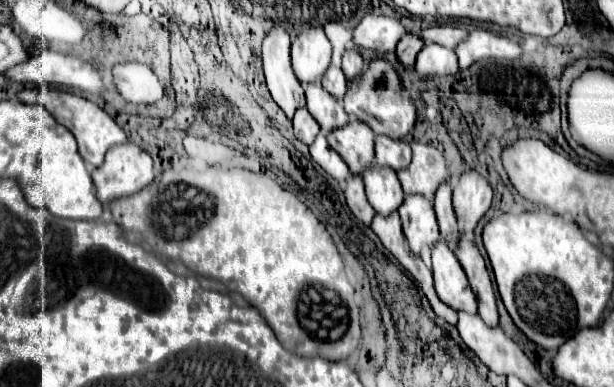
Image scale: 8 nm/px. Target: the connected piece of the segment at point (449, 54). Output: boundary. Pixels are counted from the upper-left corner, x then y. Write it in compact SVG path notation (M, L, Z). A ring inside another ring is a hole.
M429 43L423 47L423 51L417 55L415 71L421 77L433 77L433 75L457 75L459 63L453 49L447 49L443 45Z

